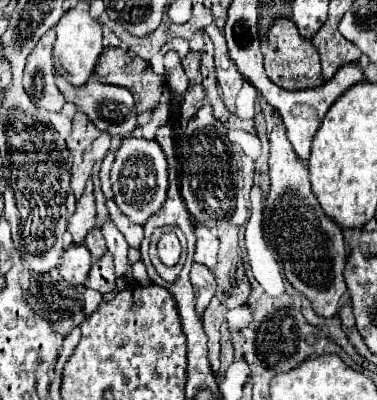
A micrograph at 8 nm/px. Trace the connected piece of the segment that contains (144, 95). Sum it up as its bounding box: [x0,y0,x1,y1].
[95,48,163,114]

